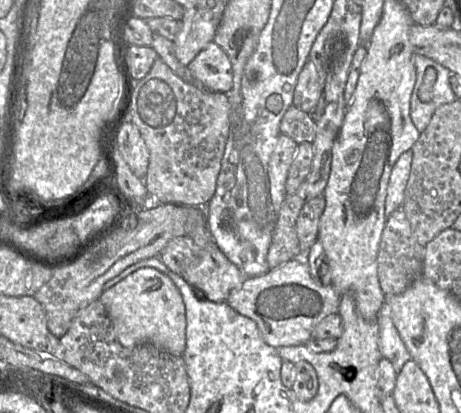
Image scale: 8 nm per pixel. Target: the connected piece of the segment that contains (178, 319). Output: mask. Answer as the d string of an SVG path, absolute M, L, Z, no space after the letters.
M141 268L103 291L99 299L122 346L152 344L172 355L183 356L186 348L186 310L179 289L168 276L154 268Z

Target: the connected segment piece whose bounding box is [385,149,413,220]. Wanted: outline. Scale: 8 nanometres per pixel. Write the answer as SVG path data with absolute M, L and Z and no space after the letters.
M408 150L400 155L393 166L385 201L386 220L398 208L402 208L405 200L405 189L408 183L413 153Z

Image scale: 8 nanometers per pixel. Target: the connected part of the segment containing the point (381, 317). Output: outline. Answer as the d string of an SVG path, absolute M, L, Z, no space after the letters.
M385 302L378 312L377 324L379 327L379 349L381 356L392 363L398 375L403 366L411 360L411 356L393 323L391 308Z

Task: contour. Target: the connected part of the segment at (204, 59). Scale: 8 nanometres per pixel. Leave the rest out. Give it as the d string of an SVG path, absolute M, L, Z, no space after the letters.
M211 41L187 66L193 78L212 92L227 94L233 86L233 70L225 51Z

